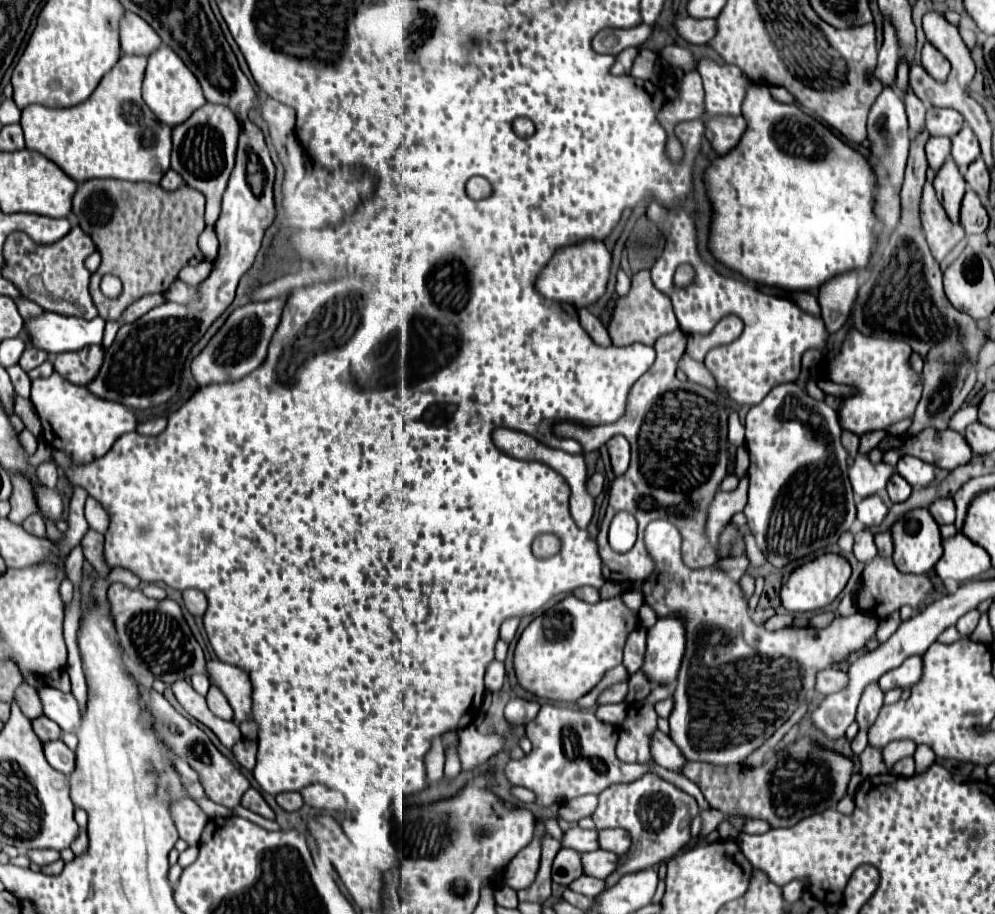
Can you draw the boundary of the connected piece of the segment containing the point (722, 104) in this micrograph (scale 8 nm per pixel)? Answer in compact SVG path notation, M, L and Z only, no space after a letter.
M703 59L699 73L705 85L705 109L709 115L741 115L741 103L749 87L749 79L735 65L717 65Z

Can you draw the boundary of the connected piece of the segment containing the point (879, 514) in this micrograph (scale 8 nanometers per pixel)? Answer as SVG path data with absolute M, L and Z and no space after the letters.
M869 495L869 499L861 499L857 503L857 521L865 527L881 525L887 515L887 505L881 501L879 495Z

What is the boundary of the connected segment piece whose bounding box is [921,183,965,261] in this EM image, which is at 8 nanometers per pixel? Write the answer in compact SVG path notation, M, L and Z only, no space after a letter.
M927 183L923 189L921 221L923 221L923 231L927 235L929 249L937 261L941 261L965 237L963 229L951 223L951 219L945 215L945 209L937 201L931 183Z

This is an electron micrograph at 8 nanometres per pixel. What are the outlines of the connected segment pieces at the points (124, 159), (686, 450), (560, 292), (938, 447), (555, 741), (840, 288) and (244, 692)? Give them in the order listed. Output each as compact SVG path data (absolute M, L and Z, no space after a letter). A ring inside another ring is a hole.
M121 55L87 101L69 109L25 107L21 113L25 147L51 159L77 183L97 177L159 183L165 171L169 171L171 127L157 121L141 99L145 67L147 57Z
M681 327L671 335L661 335L653 367L631 387L625 415L615 423L591 429L577 427L573 423L559 423L555 427L559 437L577 439L584 453L599 449L619 433L631 443L631 467L613 481L607 513L597 535L603 577L607 581L625 583L629 579L633 583L651 575L653 561L645 551L643 531L647 523L655 519L665 519L679 529L683 537L683 561L691 569L711 567L717 563L717 555L713 547L709 547L709 539L705 539L705 515L713 495L719 491L719 485L727 475L727 409L715 391L703 385L681 383L675 377L679 355L685 353L685 343L687 335ZM619 511L631 513L639 523L637 543L627 553L617 553L607 543L609 521Z
M587 239L585 243L577 243L573 247L561 247L561 251L553 255L553 259L545 265L545 271L541 271L541 275L537 277L537 291L539 295L545 295L553 301L571 303L575 307L587 307L605 293L609 267L611 253L603 245L603 241Z
M931 427L909 437L901 447L889 449L885 453L885 461L895 467L901 455L915 455L921 461L945 470L965 465L973 457L971 447L961 433L951 429L933 431Z
M547 703L541 707L539 715L525 727L525 731L529 741L533 743L533 751L525 755L525 759L509 761L509 765L505 767L505 775L513 785L521 785L535 791L539 805L557 805L563 803L563 799L571 801L587 793L599 795L613 783L631 783L647 771L655 771L655 775L665 777L677 789L695 797L699 809L711 809L699 787L681 773L665 771L653 761L649 761L647 765L631 765L619 761L615 755L615 745L619 739L617 727L599 721L589 709Z
M849 271L849 275L841 275L841 279L829 279L825 287L817 293L817 301L821 307L821 317L829 333L835 333L843 327L859 291L859 271Z
M219 659L207 661L207 679L221 689L235 711L233 721L241 723L251 719L251 683L245 671L225 665Z

